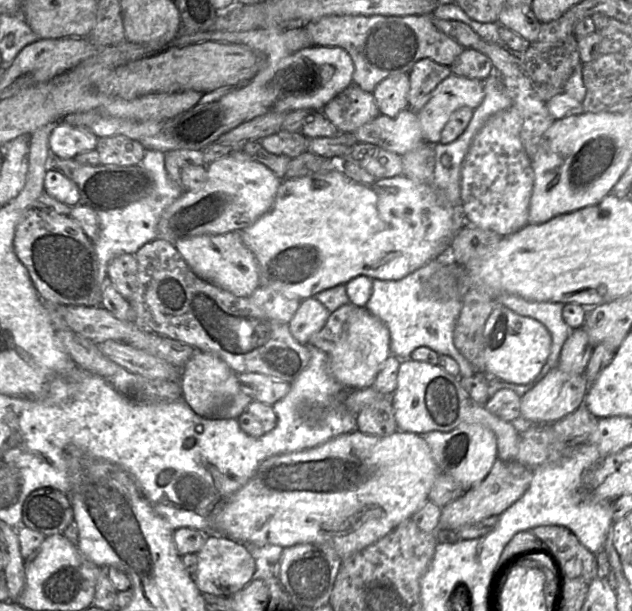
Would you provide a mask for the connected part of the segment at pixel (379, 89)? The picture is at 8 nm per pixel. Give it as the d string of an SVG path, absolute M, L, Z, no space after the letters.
M403 73L383 80L374 90L373 95L382 115L396 117L408 109L410 90L409 74Z

